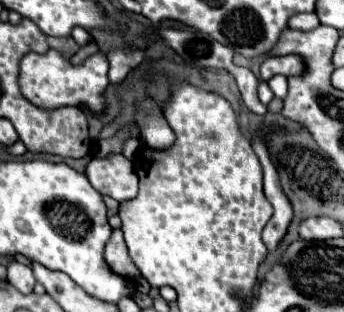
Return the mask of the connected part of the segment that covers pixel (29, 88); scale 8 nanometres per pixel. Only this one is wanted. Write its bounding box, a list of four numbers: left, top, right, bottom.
[18,49,109,115]

